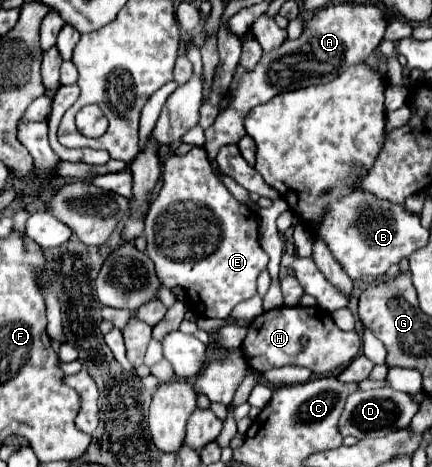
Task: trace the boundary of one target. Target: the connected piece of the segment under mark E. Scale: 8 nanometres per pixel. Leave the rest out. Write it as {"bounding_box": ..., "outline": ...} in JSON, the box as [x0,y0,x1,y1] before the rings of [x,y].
{"bounding_box":[145,147,269,319],"outline":[[[193,147],[189,153],[185,155],[171,155],[165,159],[163,163],[163,187],[159,191],[159,197],[155,201],[151,201],[149,205],[149,211],[147,211],[147,217],[145,217],[145,237],[149,241],[149,259],[155,263],[155,273],[159,273],[159,281],[165,285],[165,287],[173,287],[173,285],[179,285],[185,289],[185,295],[189,301],[189,307],[197,313],[197,315],[203,315],[203,317],[219,317],[219,319],[227,319],[231,309],[253,297],[255,291],[257,291],[257,275],[267,267],[269,263],[269,257],[267,253],[261,249],[259,245],[259,217],[255,211],[251,211],[247,205],[235,201],[235,197],[231,197],[231,193],[227,193],[227,187],[217,179],[217,175],[213,173],[209,161],[207,161],[207,153],[203,147]]]}

